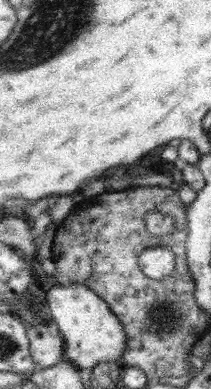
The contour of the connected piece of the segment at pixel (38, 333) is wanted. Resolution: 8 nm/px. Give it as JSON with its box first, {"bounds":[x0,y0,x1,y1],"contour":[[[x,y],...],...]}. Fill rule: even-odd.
{"bounds":[29,325,66,367],"contour":[[[33,325],[29,331],[31,339],[31,355],[36,367],[53,367],[66,359],[64,340],[61,335],[56,335],[54,327]]]}

